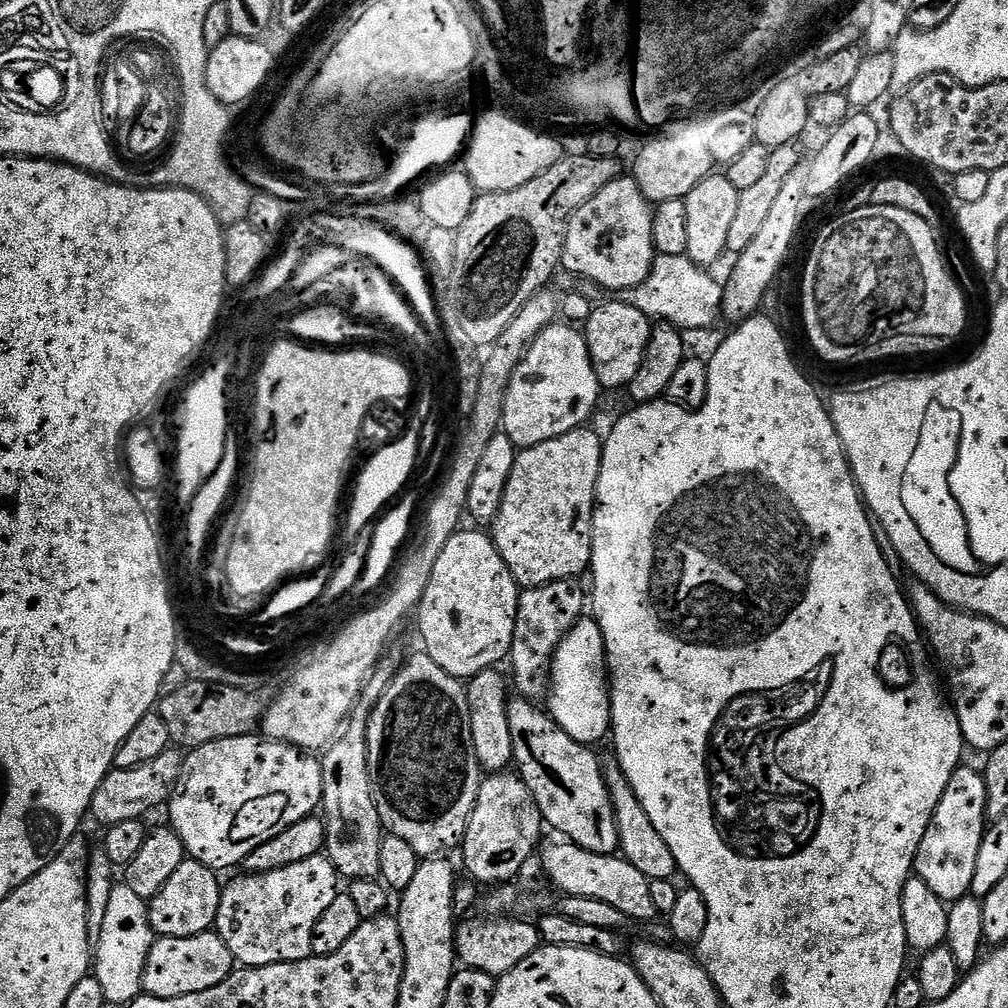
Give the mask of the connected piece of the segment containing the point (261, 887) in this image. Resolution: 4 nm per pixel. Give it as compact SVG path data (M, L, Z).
M327 855L306 858L306 862L294 862L294 866L282 866L278 870L240 874L237 880L223 885L214 931L223 938L233 961L246 968L261 968L271 964L289 964L306 960L312 955L310 938L314 934L314 922L322 918L326 906L338 895L338 873Z

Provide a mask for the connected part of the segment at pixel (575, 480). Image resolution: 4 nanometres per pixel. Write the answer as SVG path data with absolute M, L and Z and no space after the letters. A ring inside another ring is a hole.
M581 426L558 438L550 438L550 442L517 451L514 470L510 470L510 482L506 482L506 494L502 494L502 506L490 524L490 535L498 554L502 554L502 562L506 562L521 589L537 588L555 580L580 578L583 572L585 575L589 571L592 514L596 510L596 487L603 453L604 440L592 426Z

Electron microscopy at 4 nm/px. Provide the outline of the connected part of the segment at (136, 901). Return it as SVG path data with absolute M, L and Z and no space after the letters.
M116 882L110 890L101 936L94 941L94 975L102 985L102 994L106 994L109 1005L131 1005L144 992L142 974L156 939L148 917L148 901L138 898L128 884Z

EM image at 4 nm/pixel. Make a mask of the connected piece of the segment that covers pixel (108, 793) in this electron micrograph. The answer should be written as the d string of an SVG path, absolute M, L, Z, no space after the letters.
M170 746L162 754L158 754L158 758L150 758L150 762L145 764L139 764L133 768L113 767L112 771L106 774L106 778L102 778L98 790L94 790L94 798L90 809L91 819L96 819L101 826L117 824L118 822L130 822L131 820L147 817L147 812L154 811L159 804L160 807L167 805L172 789L175 788L178 778L184 769L184 758L185 753L183 751Z

